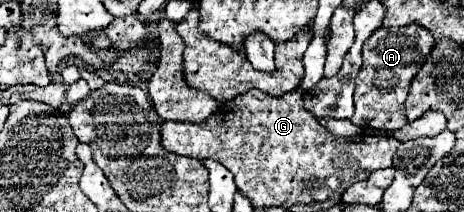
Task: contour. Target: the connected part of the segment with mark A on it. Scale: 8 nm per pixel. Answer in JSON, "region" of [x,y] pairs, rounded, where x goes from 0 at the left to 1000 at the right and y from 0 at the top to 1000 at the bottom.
{"region":[[[903,118],[813,137],[782,212],[782,316],[765,382],[765,542],[756,571],[782,608],[860,618],[877,580],[873,467],[886,382],[920,288],[933,212],[933,165]]]}

